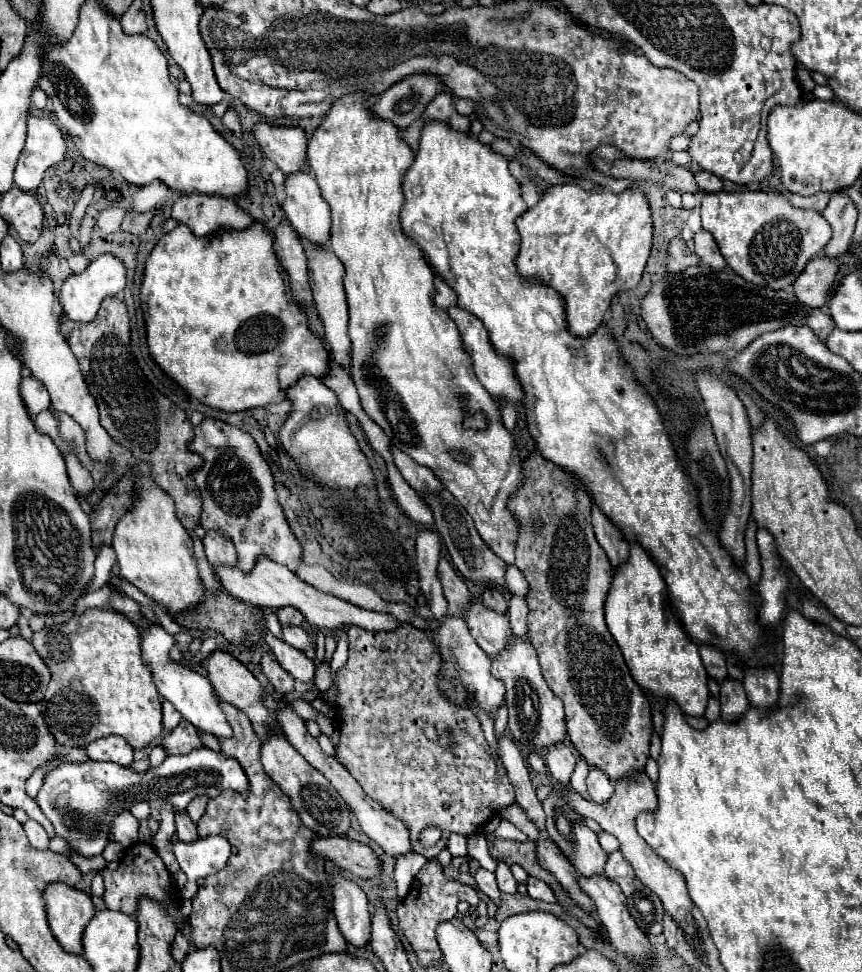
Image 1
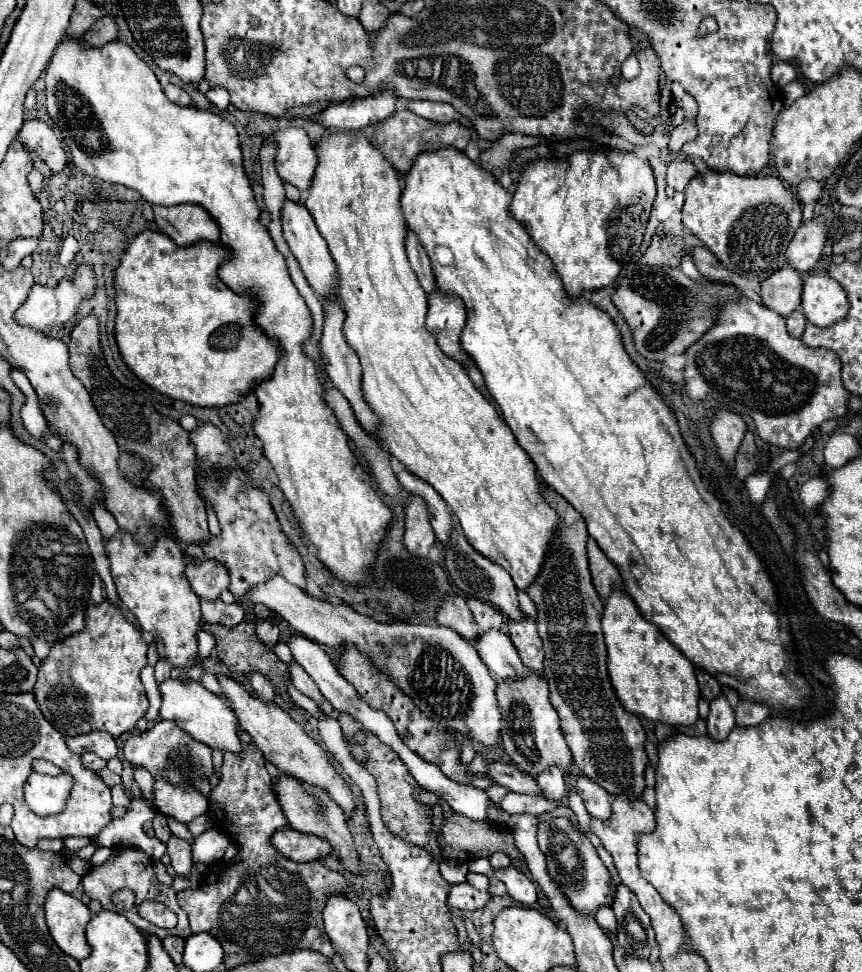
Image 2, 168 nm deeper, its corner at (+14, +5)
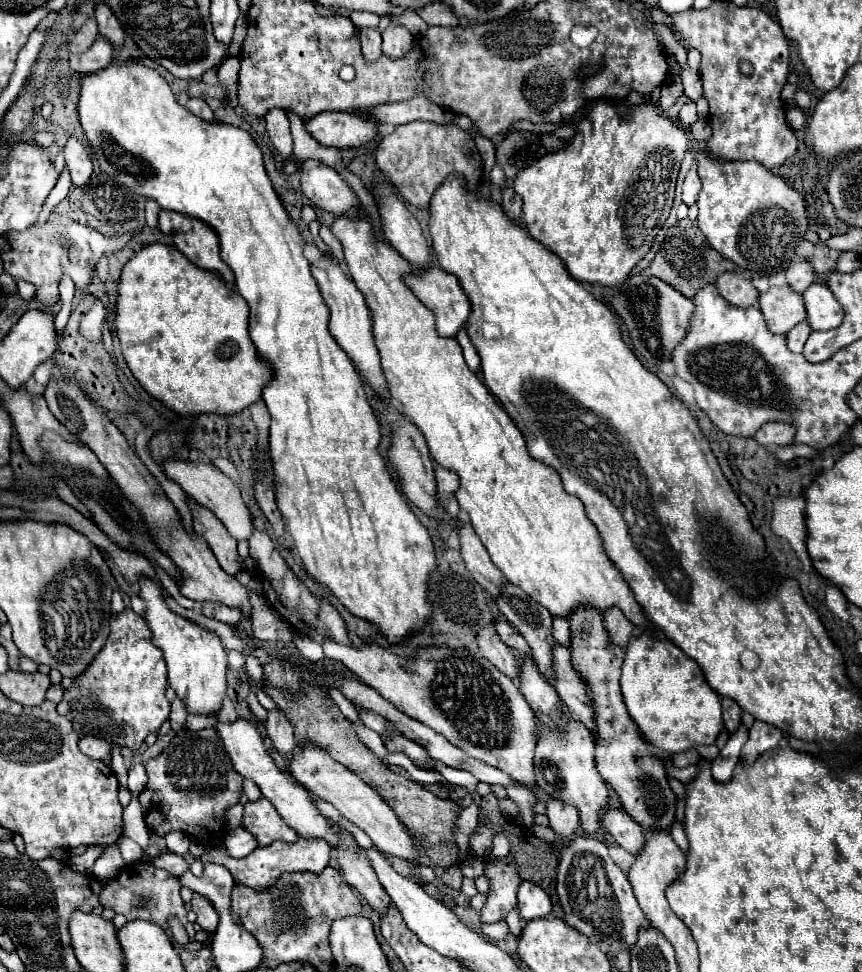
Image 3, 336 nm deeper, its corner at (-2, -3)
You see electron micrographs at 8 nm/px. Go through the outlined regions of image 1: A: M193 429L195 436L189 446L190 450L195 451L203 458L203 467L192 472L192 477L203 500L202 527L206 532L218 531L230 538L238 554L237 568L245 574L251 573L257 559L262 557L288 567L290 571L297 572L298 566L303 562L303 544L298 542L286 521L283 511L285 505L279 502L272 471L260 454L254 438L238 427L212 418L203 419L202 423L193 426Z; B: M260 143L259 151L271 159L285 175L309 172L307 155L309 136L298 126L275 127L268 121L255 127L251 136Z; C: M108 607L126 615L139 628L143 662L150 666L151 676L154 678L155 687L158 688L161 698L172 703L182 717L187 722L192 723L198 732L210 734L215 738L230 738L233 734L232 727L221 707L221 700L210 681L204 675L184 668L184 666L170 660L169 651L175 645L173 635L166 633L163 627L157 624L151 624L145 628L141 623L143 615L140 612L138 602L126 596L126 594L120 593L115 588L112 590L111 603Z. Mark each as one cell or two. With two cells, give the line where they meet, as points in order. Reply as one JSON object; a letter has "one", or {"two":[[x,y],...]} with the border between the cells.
{"A":"one","B":"one","C":"one"}

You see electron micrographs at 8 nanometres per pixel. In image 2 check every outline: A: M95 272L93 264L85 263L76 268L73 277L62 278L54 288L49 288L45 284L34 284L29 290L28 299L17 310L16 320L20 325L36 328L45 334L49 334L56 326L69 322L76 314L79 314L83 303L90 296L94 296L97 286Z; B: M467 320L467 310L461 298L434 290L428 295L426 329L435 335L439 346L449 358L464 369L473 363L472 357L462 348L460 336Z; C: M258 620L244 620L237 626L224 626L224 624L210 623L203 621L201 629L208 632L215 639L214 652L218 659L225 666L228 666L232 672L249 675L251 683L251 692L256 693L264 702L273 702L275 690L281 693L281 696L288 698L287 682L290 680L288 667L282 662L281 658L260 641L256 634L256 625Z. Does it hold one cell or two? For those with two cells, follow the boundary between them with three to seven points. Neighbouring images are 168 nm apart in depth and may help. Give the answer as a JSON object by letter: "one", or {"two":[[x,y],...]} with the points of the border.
{"A":"one","B":"one","C":{"two":[[248,674],[258,669],[276,689]]}}

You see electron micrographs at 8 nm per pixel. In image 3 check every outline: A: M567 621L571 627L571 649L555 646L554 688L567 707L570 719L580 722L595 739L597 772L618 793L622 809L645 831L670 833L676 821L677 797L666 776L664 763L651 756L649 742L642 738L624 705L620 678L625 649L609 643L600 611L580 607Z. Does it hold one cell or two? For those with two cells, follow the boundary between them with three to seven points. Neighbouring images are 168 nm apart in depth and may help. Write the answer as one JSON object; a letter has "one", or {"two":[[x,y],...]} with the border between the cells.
{"A":{"two":[[571,649],[571,662],[591,690],[592,706],[597,728],[595,738]]}}

